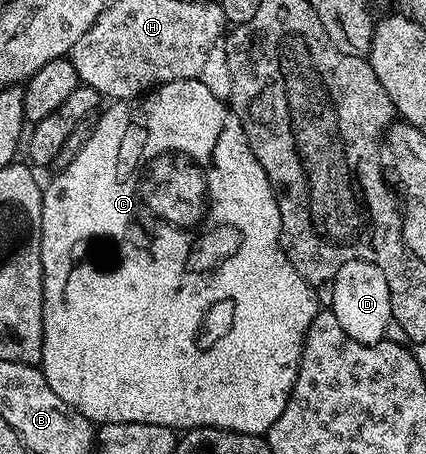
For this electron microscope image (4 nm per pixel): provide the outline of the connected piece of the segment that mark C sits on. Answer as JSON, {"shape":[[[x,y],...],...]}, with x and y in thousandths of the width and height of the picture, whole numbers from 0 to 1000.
{"shape":[[[467,174],[453,178],[406,178],[392,187],[376,187],[371,194],[352,198],[350,205],[338,205],[329,214],[300,222],[268,222],[251,231],[258,233],[249,242],[242,238],[228,251],[221,267],[216,306],[207,306],[207,315],[197,315],[197,326],[190,328],[188,341],[178,341],[178,350],[169,350],[169,359],[160,359],[160,368],[134,374],[124,383],[129,390],[120,394],[117,410],[110,405],[99,419],[94,570],[103,588],[103,667],[99,670],[103,729],[99,731],[99,793],[94,811],[103,835],[113,844],[113,852],[122,852],[122,861],[131,861],[131,870],[141,870],[141,879],[150,879],[150,888],[160,888],[178,905],[188,905],[188,914],[197,914],[230,941],[261,936],[263,932],[366,932],[411,949],[533,945],[556,954],[620,958],[638,941],[638,932],[648,932],[648,923],[657,923],[657,905],[667,905],[667,896],[676,888],[681,863],[700,833],[700,802],[709,789],[709,767],[718,753],[718,731],[737,696],[751,687],[751,665],[739,630],[725,628],[704,606],[704,597],[695,597],[695,588],[685,588],[676,562],[662,551],[657,456],[648,447],[648,430],[638,421],[629,385],[620,377],[620,368],[610,368],[601,341],[592,341],[592,324],[573,297],[573,280],[563,271],[559,256],[549,249],[549,242],[540,238],[528,220],[498,209],[498,203],[488,200],[479,192],[479,183],[467,178]]]}

